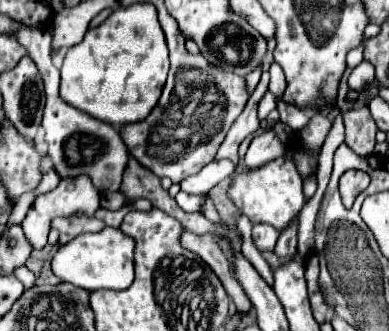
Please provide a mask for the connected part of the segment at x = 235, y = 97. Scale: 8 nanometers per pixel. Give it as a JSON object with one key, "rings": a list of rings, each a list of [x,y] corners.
{"rings":[[[160,21],[170,49],[170,73],[158,105],[138,123],[122,125],[120,135],[130,155],[158,177],[170,177],[180,183],[188,175],[198,173],[204,165],[214,161],[218,145],[224,141],[228,129],[246,107],[250,93],[242,77],[228,73],[228,77],[208,77],[210,63],[202,55],[190,55],[184,47],[184,35],[176,21]]]}

